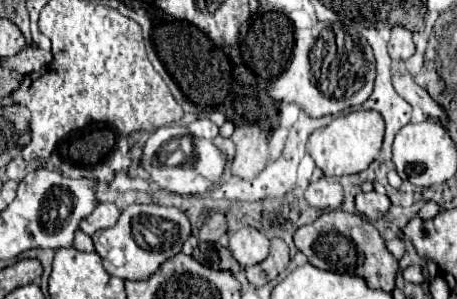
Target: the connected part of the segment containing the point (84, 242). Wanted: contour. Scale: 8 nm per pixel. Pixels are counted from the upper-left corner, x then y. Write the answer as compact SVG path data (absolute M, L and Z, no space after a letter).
M77 230L77 232L75 232L75 248L77 248L77 250L83 250L83 252L93 252L91 236L87 236L85 232Z

